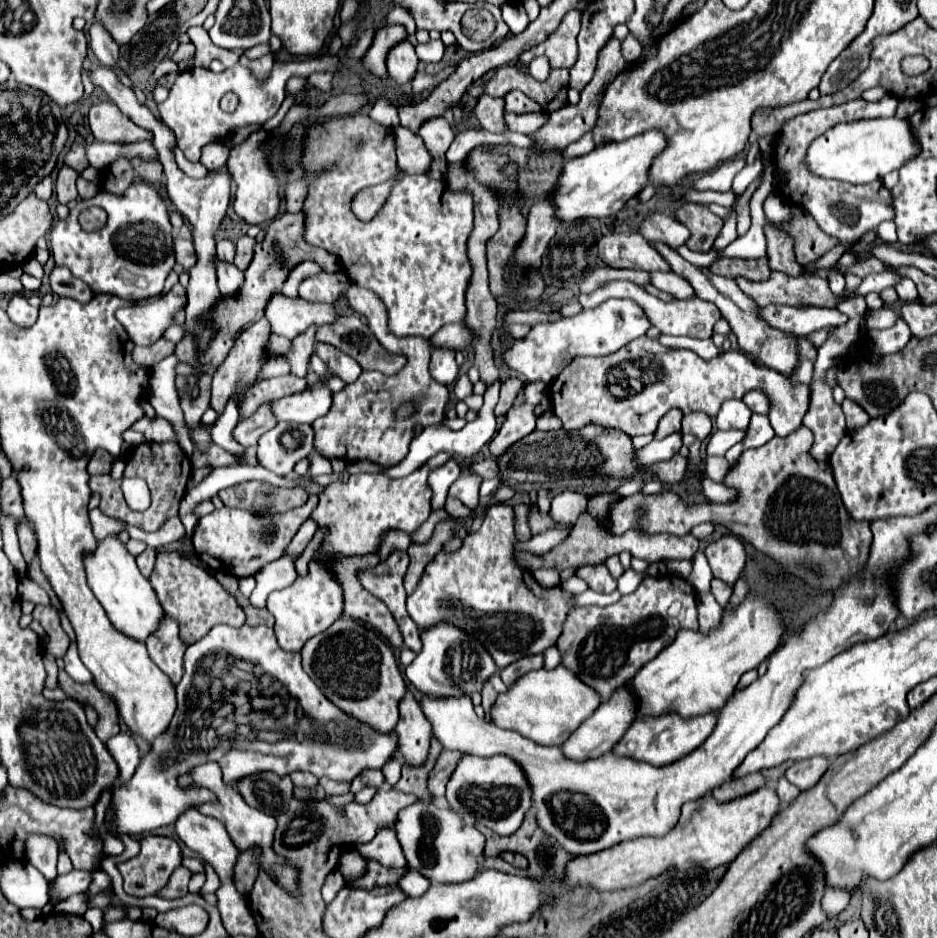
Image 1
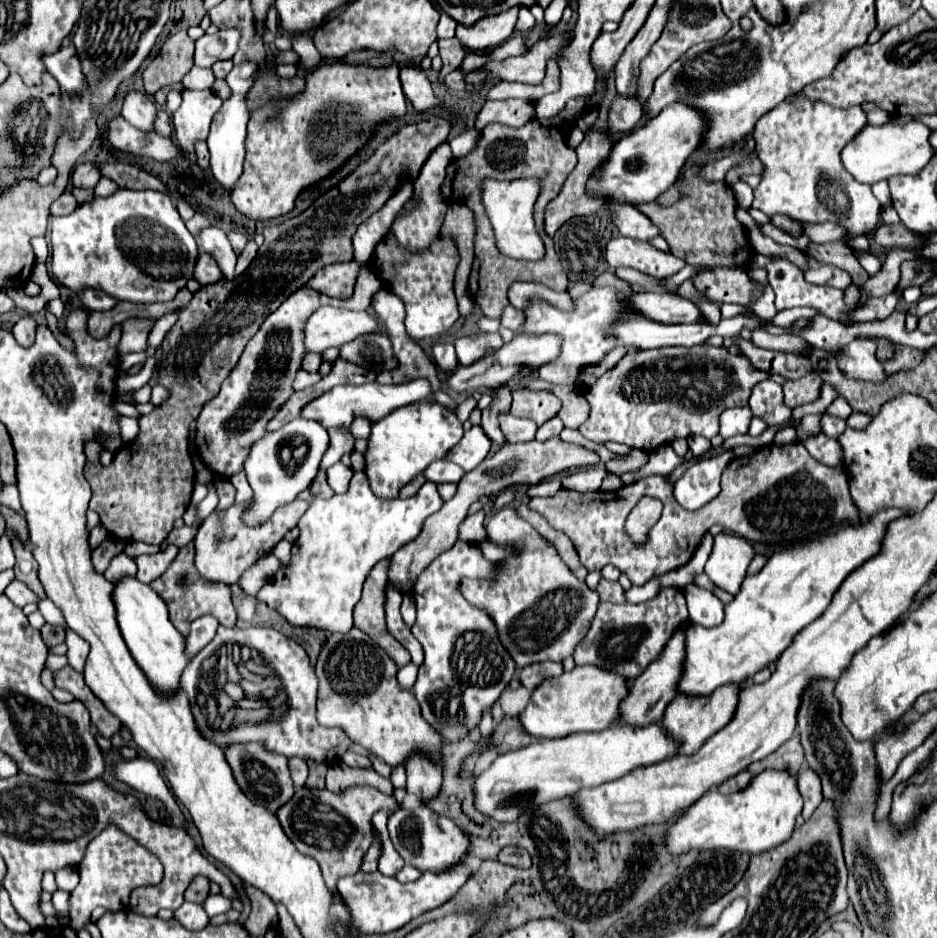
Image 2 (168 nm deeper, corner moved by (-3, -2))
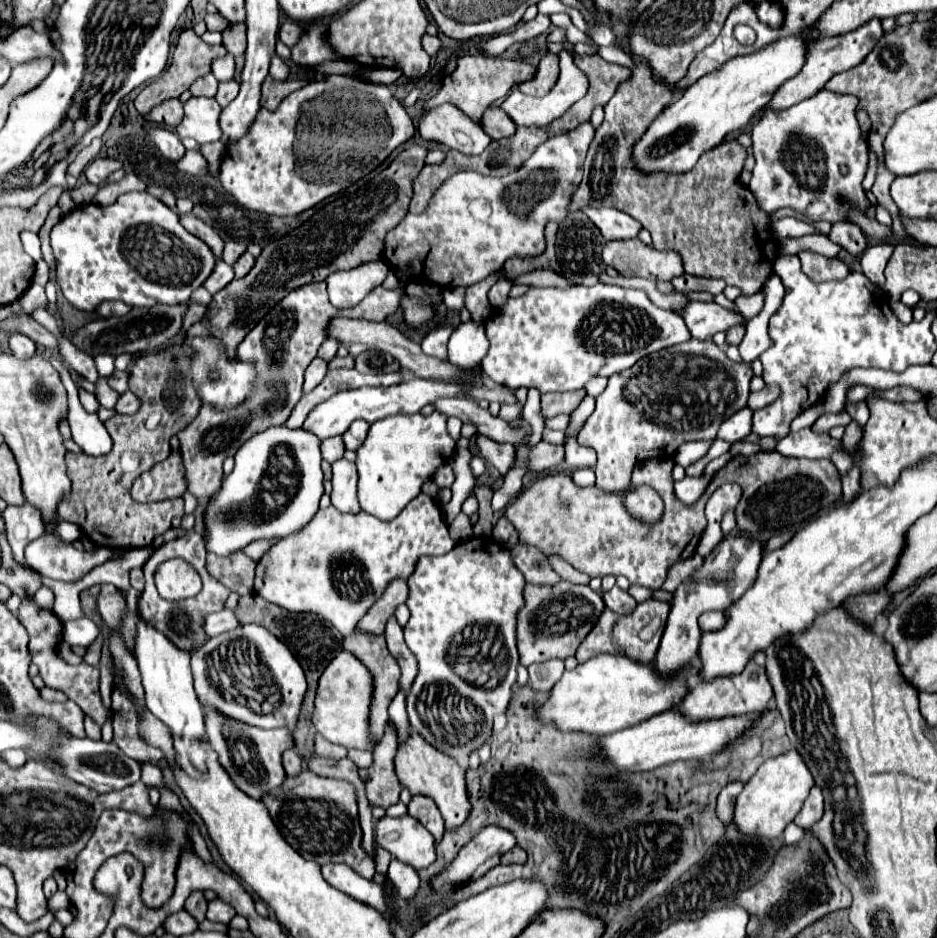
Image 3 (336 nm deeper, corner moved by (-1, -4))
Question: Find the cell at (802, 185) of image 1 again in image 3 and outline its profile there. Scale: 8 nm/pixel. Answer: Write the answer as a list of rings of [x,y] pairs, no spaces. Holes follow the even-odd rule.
[[[820,90],[786,110],[766,110],[750,136],[756,166],[748,188],[762,212],[792,208],[810,220],[828,220],[830,224],[848,222],[852,208],[868,212],[870,200],[862,188],[868,142],[856,120],[856,96]],[[842,162],[848,164],[848,174],[840,172]],[[842,198],[846,204],[840,202]]]

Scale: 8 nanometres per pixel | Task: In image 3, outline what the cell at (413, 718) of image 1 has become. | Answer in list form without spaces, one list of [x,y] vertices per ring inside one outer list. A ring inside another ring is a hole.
[[[422,794],[412,796],[412,800],[408,804],[408,814],[414,816],[416,820],[420,820],[434,834],[436,842],[442,838],[444,820],[442,820],[442,814],[440,814],[440,810],[432,798],[422,796]]]

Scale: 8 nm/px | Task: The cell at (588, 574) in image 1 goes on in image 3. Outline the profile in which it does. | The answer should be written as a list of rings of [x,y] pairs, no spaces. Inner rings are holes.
[[[614,586],[608,592],[602,592],[602,598],[604,598],[606,608],[610,608],[618,614],[630,614],[636,608],[636,600],[628,592],[620,590],[618,586]]]

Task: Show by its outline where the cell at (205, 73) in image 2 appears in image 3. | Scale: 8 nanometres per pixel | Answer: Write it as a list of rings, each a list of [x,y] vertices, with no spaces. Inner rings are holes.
[[[204,74],[204,76],[198,76],[192,86],[190,86],[190,92],[192,96],[216,96],[216,86],[218,86],[218,80],[214,78],[214,74]]]

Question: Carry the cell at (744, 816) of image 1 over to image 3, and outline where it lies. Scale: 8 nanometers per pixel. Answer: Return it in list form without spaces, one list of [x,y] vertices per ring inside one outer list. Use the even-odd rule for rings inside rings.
[[[796,750],[770,758],[758,768],[758,772],[746,782],[744,790],[738,794],[734,804],[732,824],[740,834],[778,838],[782,836],[784,828],[794,820],[794,816],[800,812],[800,806],[804,804],[812,786],[814,786],[814,778],[810,770],[804,766],[800,754],[796,754]]]

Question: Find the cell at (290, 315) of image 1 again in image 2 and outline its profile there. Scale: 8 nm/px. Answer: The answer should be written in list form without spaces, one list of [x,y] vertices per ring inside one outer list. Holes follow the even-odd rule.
[[[324,306],[308,318],[304,334],[308,352],[322,352],[326,348],[342,348],[342,344],[364,334],[382,334],[382,328],[368,312]]]

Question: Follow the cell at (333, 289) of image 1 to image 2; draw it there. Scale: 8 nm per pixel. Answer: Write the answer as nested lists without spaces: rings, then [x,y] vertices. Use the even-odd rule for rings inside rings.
[[[362,270],[354,288],[354,296],[348,300],[330,298],[322,292],[294,292],[282,306],[264,320],[260,330],[252,336],[246,350],[242,352],[238,364],[224,380],[216,398],[208,400],[196,418],[196,436],[194,446],[198,450],[204,466],[222,478],[230,478],[232,474],[242,470],[242,464],[250,452],[252,442],[266,434],[266,424],[276,416],[278,408],[294,394],[292,382],[296,372],[300,370],[302,358],[306,354],[302,324],[312,316],[320,306],[336,306],[348,310],[368,310],[372,298],[378,290],[382,290],[384,282],[370,270]]]

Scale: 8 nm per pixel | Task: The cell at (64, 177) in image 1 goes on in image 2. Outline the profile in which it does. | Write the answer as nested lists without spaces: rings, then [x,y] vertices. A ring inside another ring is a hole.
[[[90,162],[78,164],[74,168],[74,174],[72,174],[72,184],[76,188],[94,188],[98,184],[100,176],[102,174],[100,174],[100,170],[94,164],[90,164]]]

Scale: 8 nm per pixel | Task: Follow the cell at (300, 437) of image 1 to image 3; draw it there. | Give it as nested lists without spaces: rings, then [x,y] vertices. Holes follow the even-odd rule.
[[[272,426],[272,428],[252,436],[250,440],[246,440],[238,448],[234,460],[236,460],[236,466],[234,466],[232,474],[224,478],[224,486],[212,496],[208,510],[206,510],[206,522],[208,522],[206,548],[212,550],[214,554],[226,556],[234,550],[242,550],[246,544],[250,544],[252,540],[258,540],[258,538],[272,538],[272,536],[284,538],[284,536],[292,534],[292,530],[300,530],[308,522],[308,518],[312,518],[312,514],[316,514],[324,488],[322,488],[322,470],[320,470],[320,462],[322,462],[320,440],[312,432],[308,432],[304,428],[290,430],[286,426]],[[278,446],[286,448],[288,454],[292,454],[292,460],[296,462],[296,466],[300,466],[300,490],[288,500],[288,504],[284,504],[282,510],[266,516],[266,514],[260,514],[260,510],[258,510],[260,482],[262,482],[264,474],[268,472],[270,456],[276,454]]]

